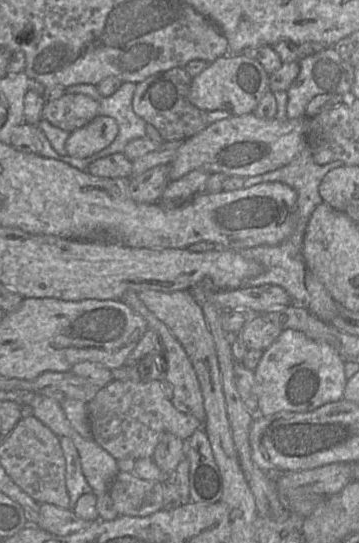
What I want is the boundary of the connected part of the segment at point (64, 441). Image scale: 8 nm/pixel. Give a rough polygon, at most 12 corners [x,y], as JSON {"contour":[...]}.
{"contour":[[59,440],[65,458],[66,488],[72,510],[92,489],[74,443]]}

